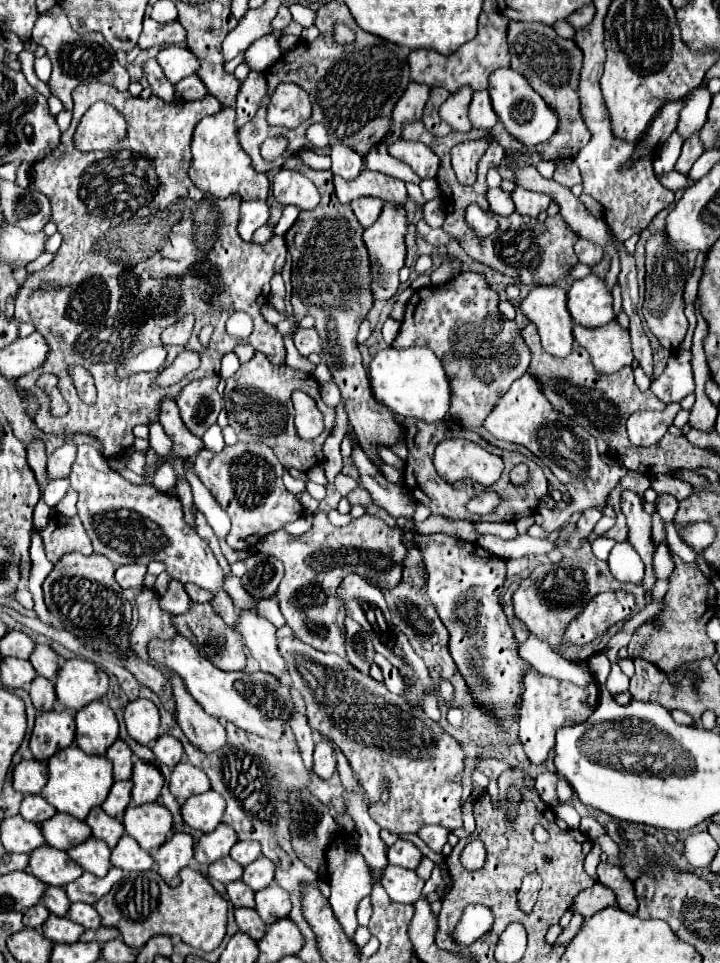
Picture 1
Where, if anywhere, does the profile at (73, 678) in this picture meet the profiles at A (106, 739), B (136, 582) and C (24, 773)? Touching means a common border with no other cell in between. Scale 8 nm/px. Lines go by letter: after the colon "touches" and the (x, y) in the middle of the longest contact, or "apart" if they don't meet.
A: touches (89, 703)
B: apart
C: apart

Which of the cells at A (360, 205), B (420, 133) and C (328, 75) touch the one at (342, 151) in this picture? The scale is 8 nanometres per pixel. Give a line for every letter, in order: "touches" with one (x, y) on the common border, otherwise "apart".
A: apart
B: apart
C: touches (349, 147)

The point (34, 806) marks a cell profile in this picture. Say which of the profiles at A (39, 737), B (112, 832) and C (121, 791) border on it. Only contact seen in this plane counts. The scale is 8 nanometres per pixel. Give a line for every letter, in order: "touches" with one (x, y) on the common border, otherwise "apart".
A: apart
B: apart
C: apart

